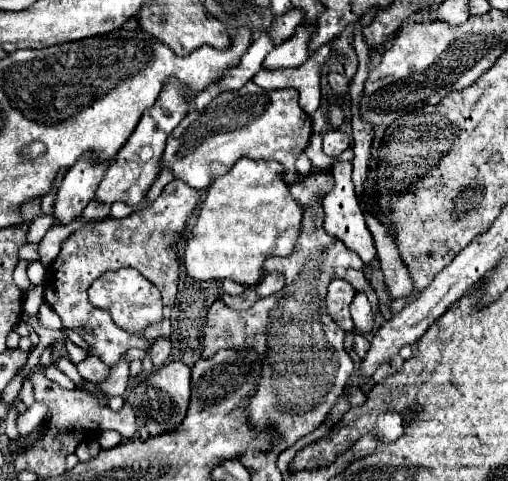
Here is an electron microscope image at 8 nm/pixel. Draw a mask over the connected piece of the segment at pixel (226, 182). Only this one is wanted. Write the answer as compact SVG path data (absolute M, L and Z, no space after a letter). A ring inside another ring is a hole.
M242 157L236 161L236 165L230 169L230 173L218 177L202 201L200 217L186 241L186 253L184 263L186 271L200 281L206 279L232 279L242 285L256 285L260 283L264 271L262 265L268 257L286 257L296 247L298 235L300 235L300 223L302 223L302 205L292 199L288 191L288 183L282 181L282 173L286 169L278 161L254 161L248 157Z

